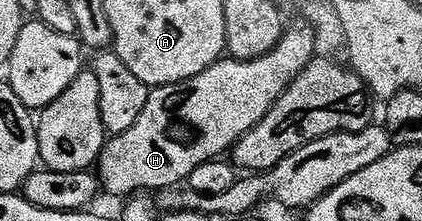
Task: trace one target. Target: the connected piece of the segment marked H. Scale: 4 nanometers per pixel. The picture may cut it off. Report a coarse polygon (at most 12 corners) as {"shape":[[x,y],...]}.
{"shape":[[289,26],[262,57],[221,57],[151,88],[98,160],[132,197],[227,156],[317,55]]}

